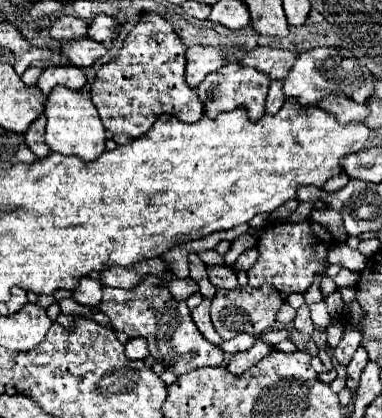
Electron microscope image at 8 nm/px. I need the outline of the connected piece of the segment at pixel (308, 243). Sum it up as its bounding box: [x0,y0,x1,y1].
[248,220,332,300]

